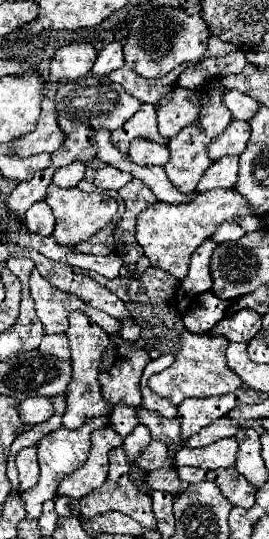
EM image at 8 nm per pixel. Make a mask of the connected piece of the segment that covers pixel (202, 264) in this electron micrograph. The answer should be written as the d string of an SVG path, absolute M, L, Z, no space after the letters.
M206 240L196 248L190 260L190 270L188 276L180 282L180 290L184 296L198 296L202 292L208 292L212 288L212 278L210 278L210 256L216 248L214 240Z

